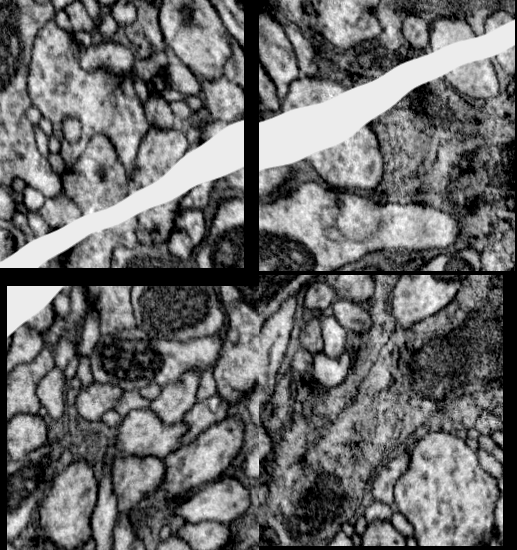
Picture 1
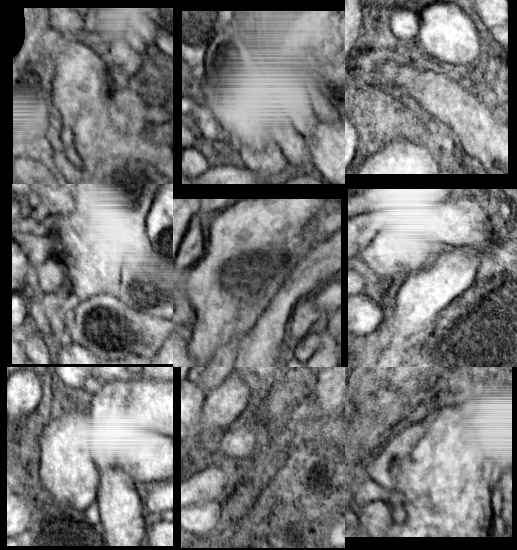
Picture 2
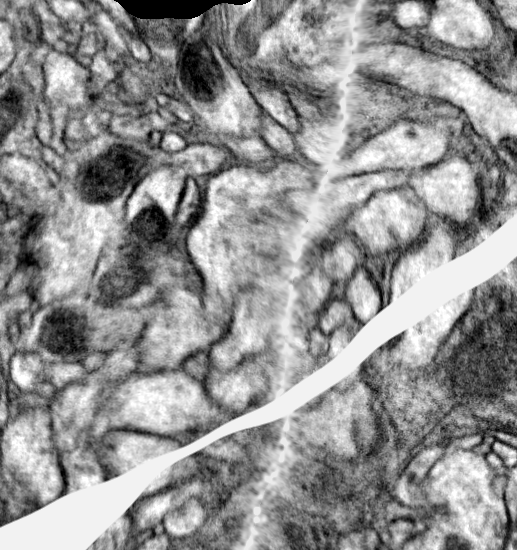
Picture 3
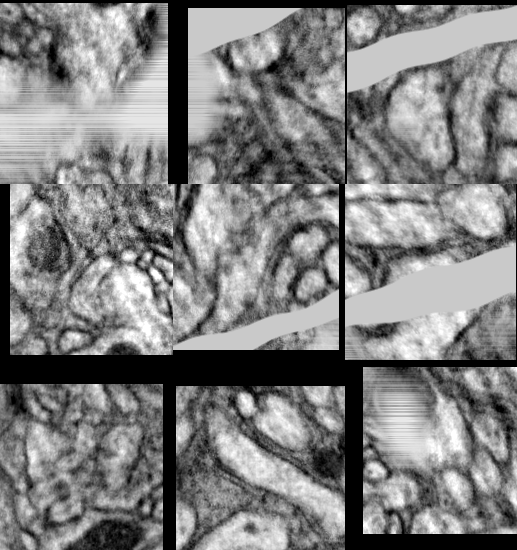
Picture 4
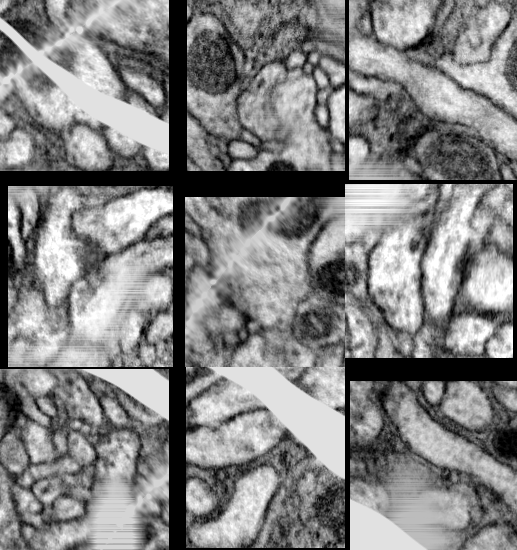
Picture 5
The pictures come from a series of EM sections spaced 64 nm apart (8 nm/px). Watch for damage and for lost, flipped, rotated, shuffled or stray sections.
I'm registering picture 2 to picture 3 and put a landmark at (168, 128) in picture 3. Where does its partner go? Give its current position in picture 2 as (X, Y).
(189, 144)

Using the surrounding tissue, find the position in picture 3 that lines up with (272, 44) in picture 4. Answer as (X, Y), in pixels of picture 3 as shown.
(255, 377)

